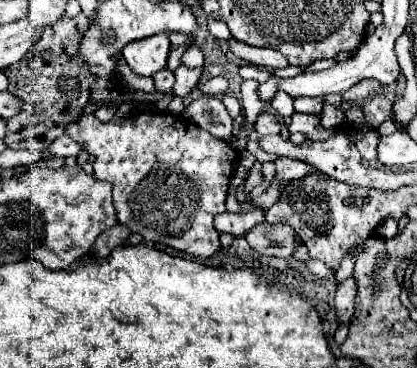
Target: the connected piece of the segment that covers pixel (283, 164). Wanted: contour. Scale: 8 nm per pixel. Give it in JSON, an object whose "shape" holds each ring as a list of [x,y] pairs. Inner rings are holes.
{"shape":[[[276,158],[274,164],[276,164],[274,180],[278,180],[278,182],[304,178],[306,174],[314,172],[314,166],[310,166],[306,162],[300,162],[300,160],[292,160],[292,158]]]}

